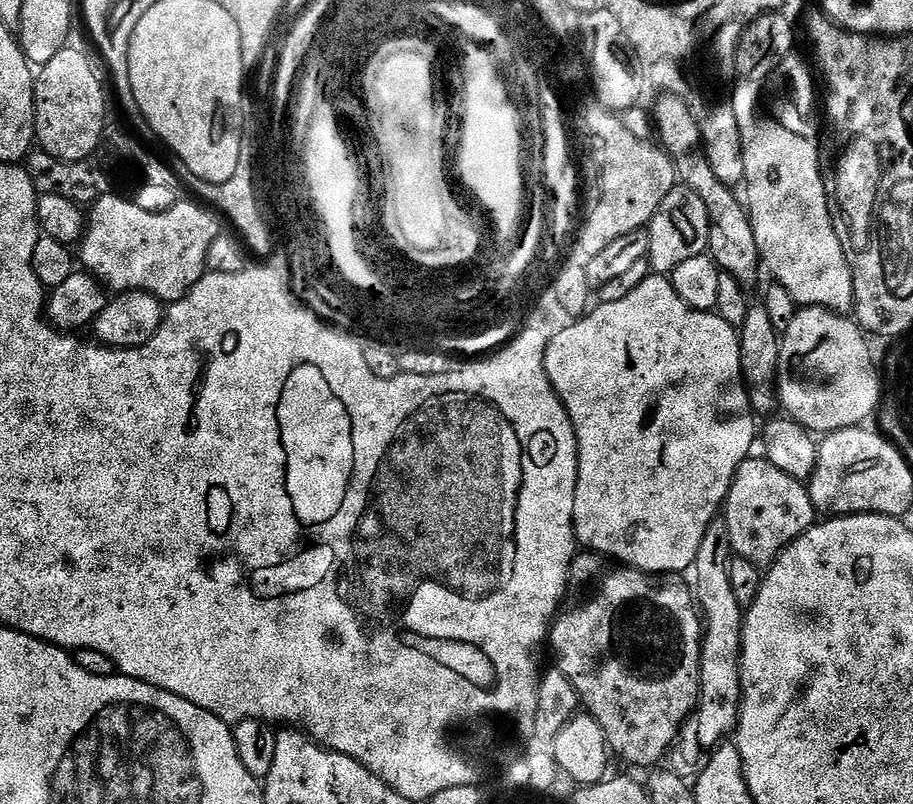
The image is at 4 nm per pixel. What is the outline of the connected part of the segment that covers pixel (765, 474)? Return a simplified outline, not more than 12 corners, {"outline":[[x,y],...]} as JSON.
{"outline":[[767,458],[722,509],[735,555],[761,566],[817,523],[805,481]]}

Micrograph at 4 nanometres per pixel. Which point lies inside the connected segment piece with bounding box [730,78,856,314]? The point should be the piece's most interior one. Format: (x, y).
(787, 201)

